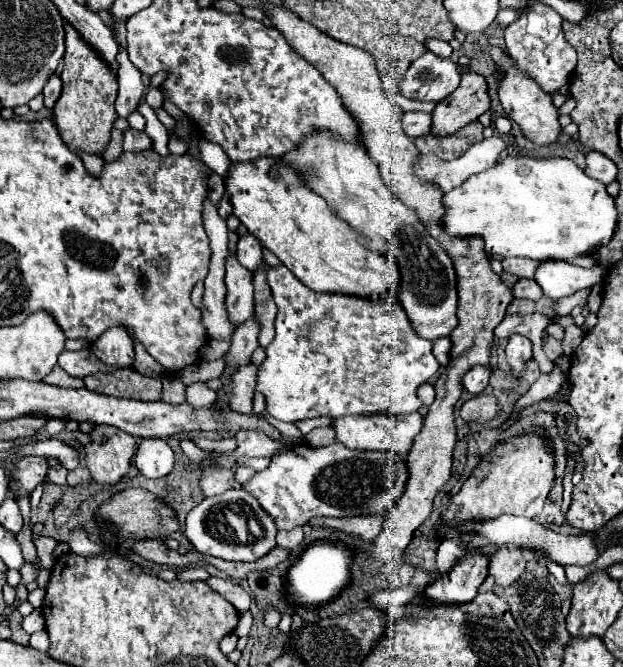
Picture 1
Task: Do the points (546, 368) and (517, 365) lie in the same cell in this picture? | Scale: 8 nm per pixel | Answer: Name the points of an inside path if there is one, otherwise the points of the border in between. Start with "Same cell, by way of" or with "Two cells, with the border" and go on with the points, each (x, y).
Two cells, with the border (508, 339), (510, 339), (514, 334), (525, 336), (528, 340), (530, 340), (531, 345), (533, 345), (533, 359)

